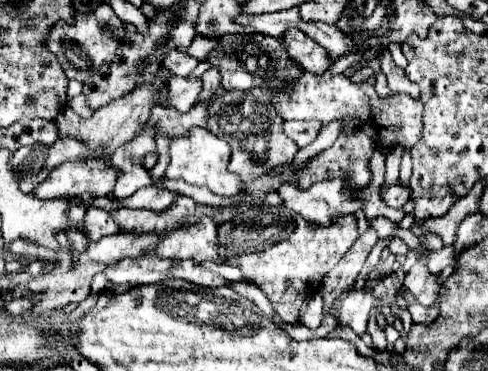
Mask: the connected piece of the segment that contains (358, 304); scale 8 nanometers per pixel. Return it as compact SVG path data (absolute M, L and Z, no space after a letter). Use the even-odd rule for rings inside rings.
M361 288L361 290L347 290L339 300L335 300L333 308L339 312L337 320L339 326L351 326L351 330L361 336L367 332L369 322L369 310L373 308L375 296L373 292Z

